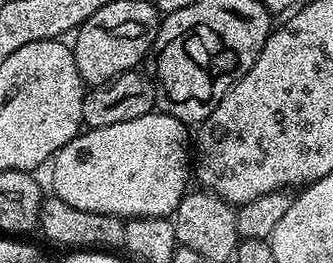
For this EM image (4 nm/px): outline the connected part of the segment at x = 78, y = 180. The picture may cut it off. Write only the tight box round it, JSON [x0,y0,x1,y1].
[52,111,191,219]

